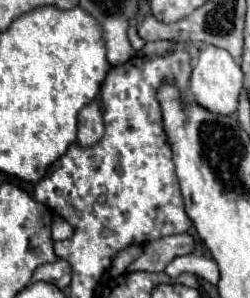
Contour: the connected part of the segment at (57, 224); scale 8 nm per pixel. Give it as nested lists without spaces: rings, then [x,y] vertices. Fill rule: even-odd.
[[[52,215],[52,239],[53,241],[60,241],[68,239],[74,233],[74,229],[58,215]]]

